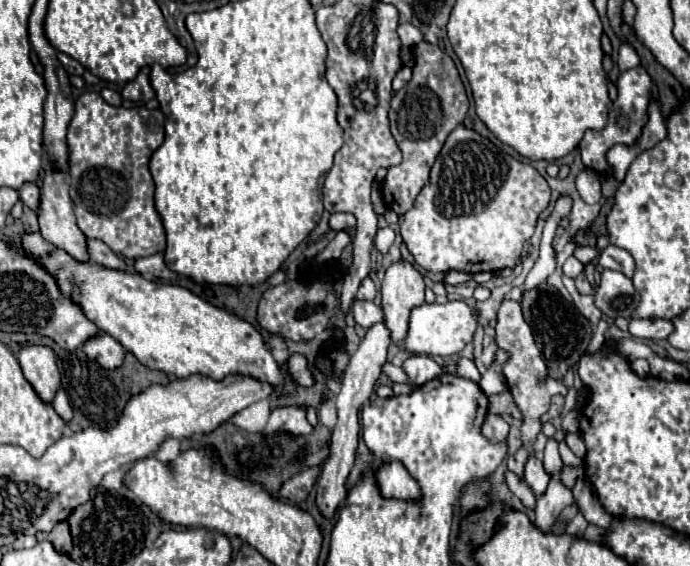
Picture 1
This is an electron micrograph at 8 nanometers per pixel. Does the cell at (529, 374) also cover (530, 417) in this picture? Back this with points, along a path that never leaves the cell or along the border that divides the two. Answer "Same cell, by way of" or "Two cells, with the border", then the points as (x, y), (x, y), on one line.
Same cell, by way of (534, 396)

